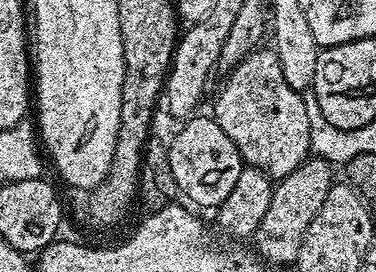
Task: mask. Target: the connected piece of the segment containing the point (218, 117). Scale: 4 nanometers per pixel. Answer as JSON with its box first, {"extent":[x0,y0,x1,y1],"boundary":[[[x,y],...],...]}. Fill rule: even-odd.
{"extent":[213,49,312,179],"boundary":[[[274,49],[254,50],[243,62],[238,62],[226,75],[223,87],[215,98],[213,117],[225,136],[237,144],[237,152],[244,163],[256,166],[271,179],[289,176],[312,153],[311,114],[300,91],[285,84],[281,76],[281,64]]]}

